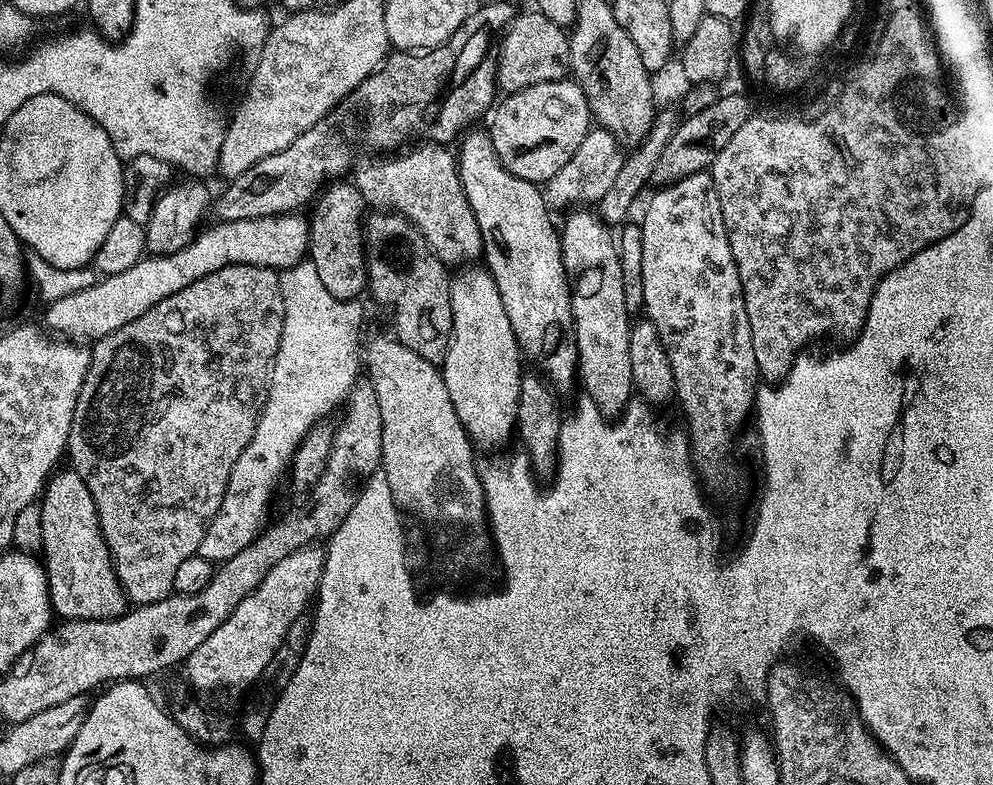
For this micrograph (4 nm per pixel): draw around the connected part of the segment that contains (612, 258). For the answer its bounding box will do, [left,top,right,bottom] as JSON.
[559,210,634,418]

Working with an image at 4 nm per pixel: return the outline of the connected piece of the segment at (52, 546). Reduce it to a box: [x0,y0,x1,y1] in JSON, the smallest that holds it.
[38,471,130,620]

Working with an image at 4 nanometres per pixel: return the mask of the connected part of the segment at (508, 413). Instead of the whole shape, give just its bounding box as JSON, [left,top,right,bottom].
[442,266,522,449]

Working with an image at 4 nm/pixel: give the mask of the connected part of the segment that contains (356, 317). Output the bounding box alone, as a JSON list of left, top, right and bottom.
[199,258,364,562]

